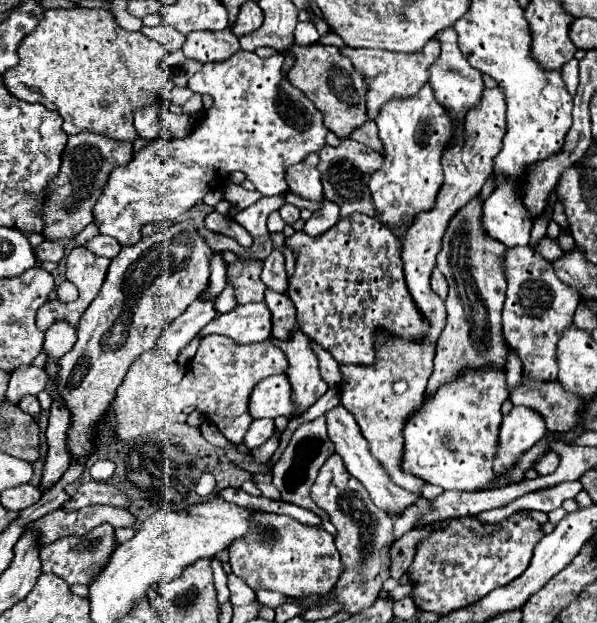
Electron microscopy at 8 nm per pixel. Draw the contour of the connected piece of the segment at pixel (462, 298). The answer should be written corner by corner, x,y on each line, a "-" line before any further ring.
479,198
463,206
451,220
443,248
437,254
437,268
443,272
449,284
447,306
447,326
437,342
435,370
429,378
425,394
433,394
441,384
453,380
463,368
503,368
509,346
503,338
501,310
505,302
505,252
507,248
497,240
489,238
481,228
481,208

